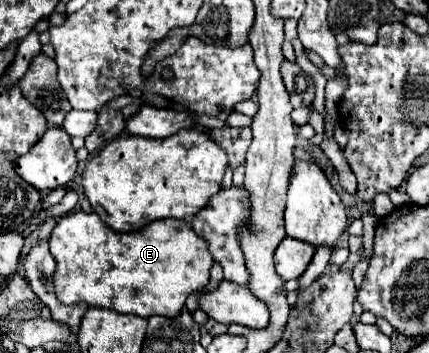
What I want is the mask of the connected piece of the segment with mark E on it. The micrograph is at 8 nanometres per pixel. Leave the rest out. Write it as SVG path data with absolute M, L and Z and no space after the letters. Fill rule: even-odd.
M71 211L53 227L49 245L51 255L57 261L55 293L61 303L87 303L91 307L105 307L117 313L135 313L145 319L151 315L177 317L185 305L185 299L209 283L209 269L213 265L213 257L207 253L207 243L201 241L191 225L183 219L159 219L139 231L119 233L107 227L95 213Z

